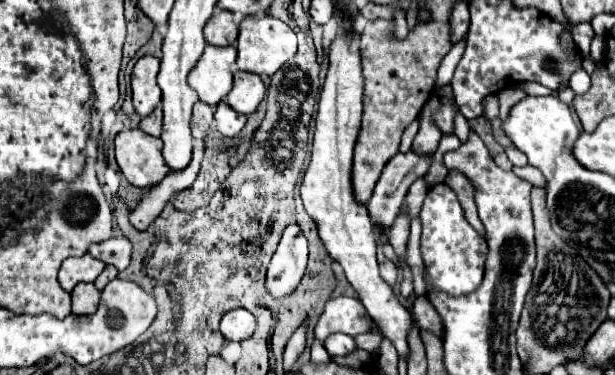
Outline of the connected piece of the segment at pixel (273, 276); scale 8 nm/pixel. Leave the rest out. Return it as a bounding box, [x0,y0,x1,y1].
[265,224,307,298]

